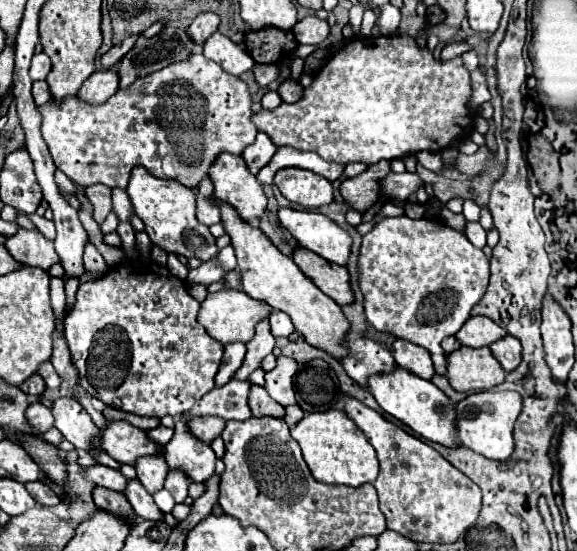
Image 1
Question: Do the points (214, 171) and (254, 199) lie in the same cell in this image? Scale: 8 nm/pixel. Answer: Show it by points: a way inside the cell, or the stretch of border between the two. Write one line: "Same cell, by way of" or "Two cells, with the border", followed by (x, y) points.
Same cell, by way of (236, 179)

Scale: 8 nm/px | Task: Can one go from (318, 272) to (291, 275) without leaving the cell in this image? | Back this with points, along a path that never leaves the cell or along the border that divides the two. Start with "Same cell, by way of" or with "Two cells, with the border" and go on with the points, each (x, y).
Two cells, with the border (291, 257), (293, 262), (299, 267), (299, 270), (309, 280), (312, 280), (313, 284), (323, 294), (332, 298), (341, 306)

